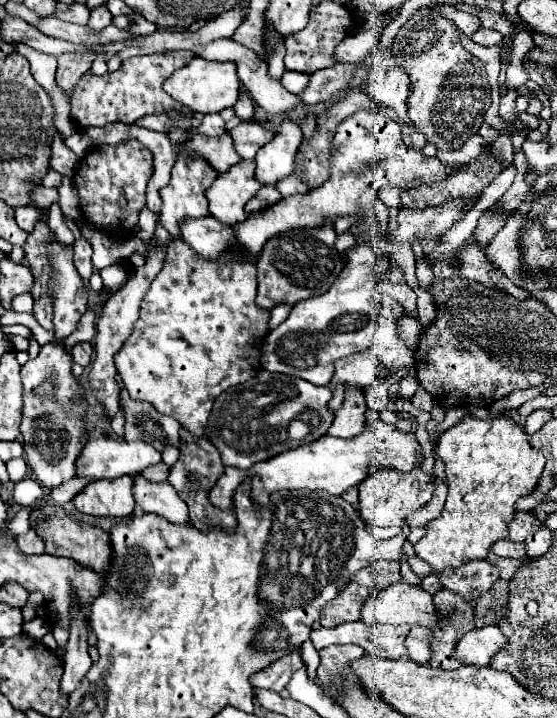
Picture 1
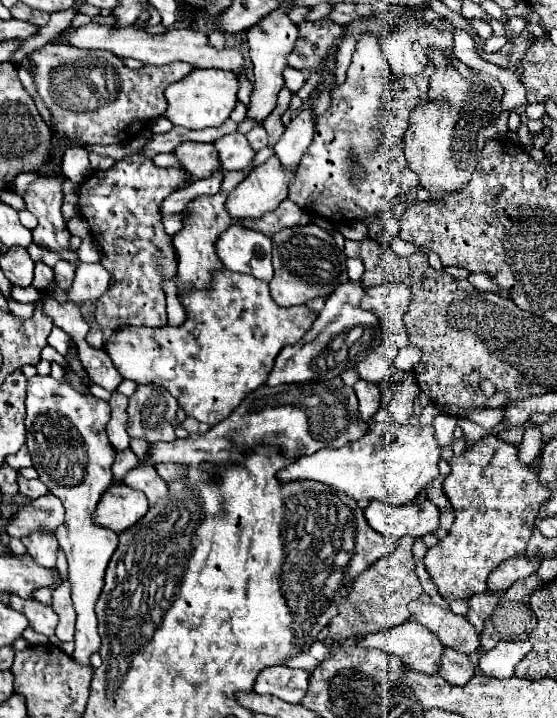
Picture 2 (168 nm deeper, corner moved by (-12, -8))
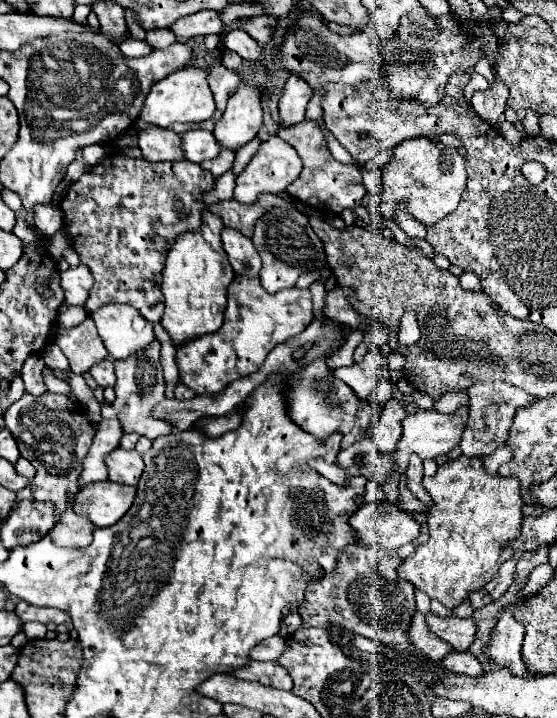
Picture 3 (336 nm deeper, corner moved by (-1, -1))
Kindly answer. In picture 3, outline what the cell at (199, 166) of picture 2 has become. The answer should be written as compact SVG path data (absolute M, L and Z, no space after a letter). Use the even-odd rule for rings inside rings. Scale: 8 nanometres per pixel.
M157 126L139 132L139 148L143 152L143 158L149 162L175 162L185 158L181 136L173 130L163 130Z

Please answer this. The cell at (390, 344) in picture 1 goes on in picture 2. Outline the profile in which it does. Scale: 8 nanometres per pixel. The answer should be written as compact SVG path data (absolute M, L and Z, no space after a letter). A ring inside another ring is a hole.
M408 373L400 383L396 383L394 387L394 399L390 403L390 413L392 413L392 421L396 425L406 425L414 413L414 399L418 397L420 389L418 383L414 379L412 373Z

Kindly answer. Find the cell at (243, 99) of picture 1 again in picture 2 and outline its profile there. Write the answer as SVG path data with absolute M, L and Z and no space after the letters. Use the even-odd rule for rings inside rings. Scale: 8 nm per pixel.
M238 75L238 83L240 83L240 89L238 89L238 99L248 105L248 99L250 99L250 93L252 93L252 83L246 75Z

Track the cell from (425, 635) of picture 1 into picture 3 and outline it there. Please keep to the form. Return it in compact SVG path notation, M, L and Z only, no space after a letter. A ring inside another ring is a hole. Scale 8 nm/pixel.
M449 652L443 658L443 666L455 674L477 676L483 672L483 664L471 652Z

